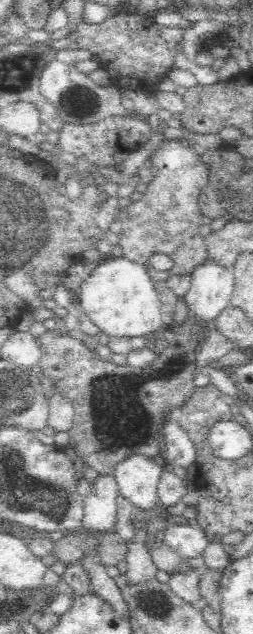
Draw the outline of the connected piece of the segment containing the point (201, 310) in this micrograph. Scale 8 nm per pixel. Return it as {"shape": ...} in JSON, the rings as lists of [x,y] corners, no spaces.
{"shape":[[[203,262],[190,275],[191,287],[183,297],[191,316],[208,326],[227,307],[235,286],[231,269]]]}

